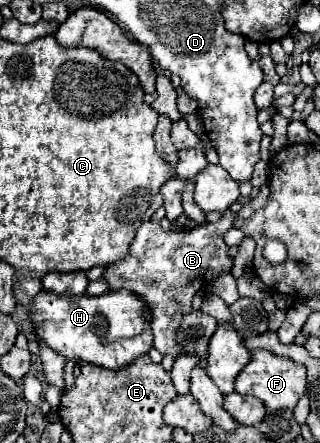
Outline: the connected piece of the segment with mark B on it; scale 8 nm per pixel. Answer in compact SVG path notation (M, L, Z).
M226 209L220 221L202 223L192 231L162 231L160 223L148 221L138 229L136 239L132 241L132 253L106 267L104 279L110 283L112 291L128 289L150 305L154 347L162 355L172 355L174 359L180 355L176 331L180 319L192 311L192 297L220 273L232 269L232 259L228 257L228 247L222 237L232 227L234 219L236 215Z

